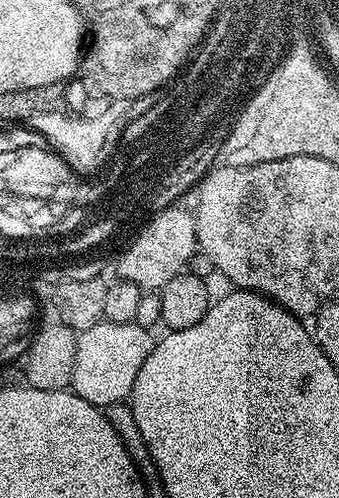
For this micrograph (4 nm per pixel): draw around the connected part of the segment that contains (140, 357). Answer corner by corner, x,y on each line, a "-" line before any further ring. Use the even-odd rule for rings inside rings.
99,321
94,327
81,329
76,339
76,350
74,351
74,375
72,376
71,392
76,393
86,403
107,407
118,403
127,402
132,396
134,379
138,379
138,370
142,363
146,363
146,355
150,355
154,344
151,337
140,323
114,323
113,321

